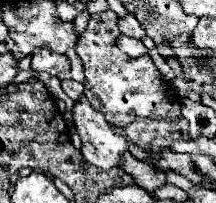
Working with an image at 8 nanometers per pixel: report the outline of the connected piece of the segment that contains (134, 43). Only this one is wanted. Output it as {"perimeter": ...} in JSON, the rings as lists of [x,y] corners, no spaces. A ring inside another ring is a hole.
{"perimeter":[[[119,36],[117,38],[117,48],[123,50],[125,54],[133,56],[133,58],[147,54],[147,48],[143,46],[143,42],[141,40],[135,40],[135,38],[129,38],[129,36]]]}

